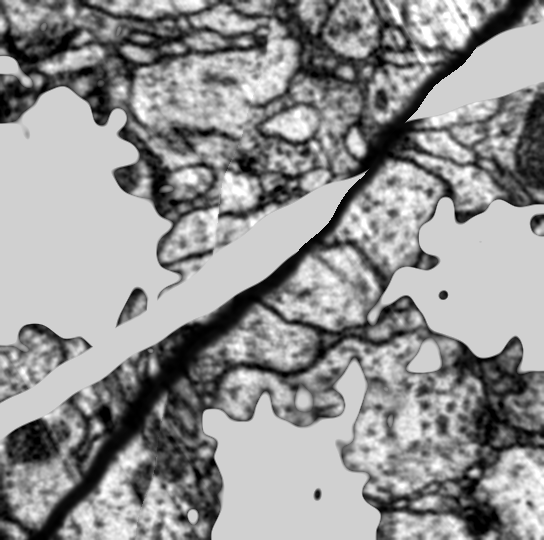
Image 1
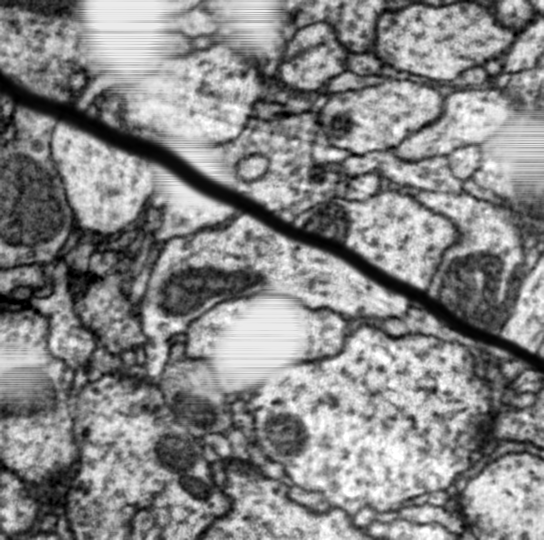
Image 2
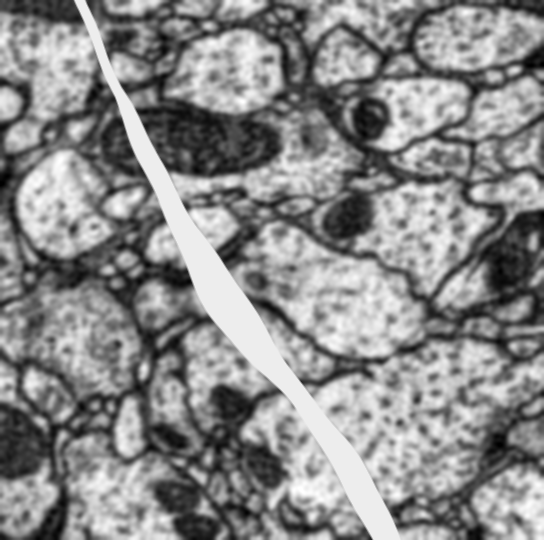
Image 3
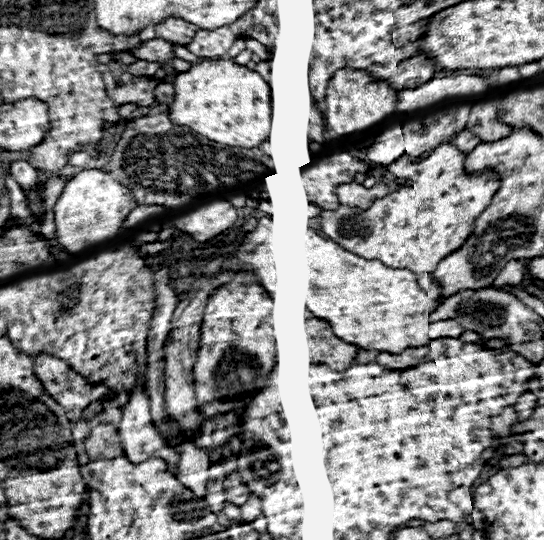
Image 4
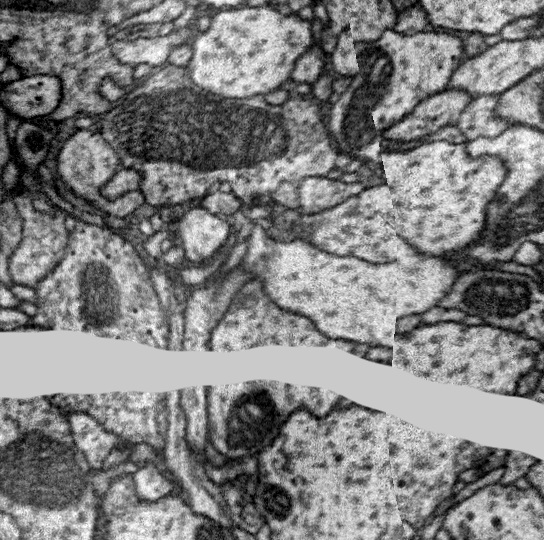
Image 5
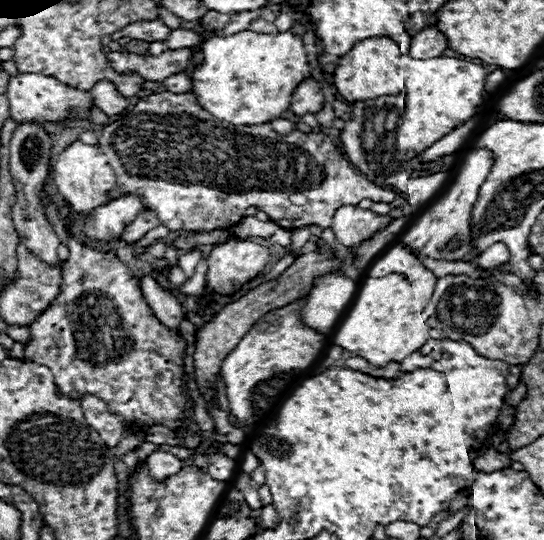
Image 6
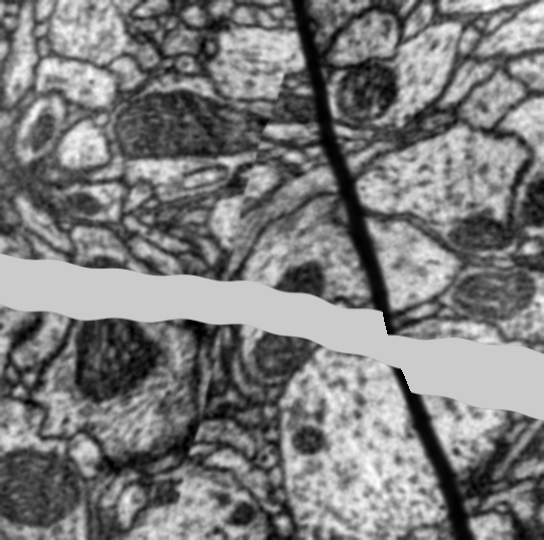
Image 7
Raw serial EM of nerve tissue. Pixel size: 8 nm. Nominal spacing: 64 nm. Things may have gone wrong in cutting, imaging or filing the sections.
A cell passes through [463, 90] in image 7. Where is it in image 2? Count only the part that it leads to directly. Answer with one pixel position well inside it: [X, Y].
[433, 175]

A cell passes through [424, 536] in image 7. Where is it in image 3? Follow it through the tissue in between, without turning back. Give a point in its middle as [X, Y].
[439, 508]

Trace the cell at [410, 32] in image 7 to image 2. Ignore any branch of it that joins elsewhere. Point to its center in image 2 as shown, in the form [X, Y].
[364, 63]

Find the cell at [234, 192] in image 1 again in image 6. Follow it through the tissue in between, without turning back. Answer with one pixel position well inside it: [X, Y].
[231, 264]

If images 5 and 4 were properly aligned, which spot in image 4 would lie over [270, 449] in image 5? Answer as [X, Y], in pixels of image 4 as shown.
[261, 404]

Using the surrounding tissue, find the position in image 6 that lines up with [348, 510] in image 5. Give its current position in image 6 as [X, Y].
[351, 461]

